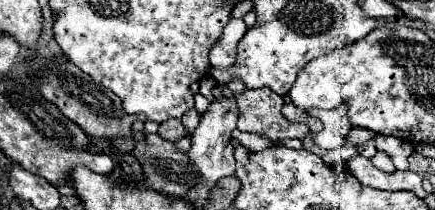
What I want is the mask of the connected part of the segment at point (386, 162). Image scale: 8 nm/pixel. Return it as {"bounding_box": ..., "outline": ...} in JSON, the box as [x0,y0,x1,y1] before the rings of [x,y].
{"bounding_box":[371,153,395,173],"outline":[[[377,153],[373,159],[371,159],[371,163],[377,167],[377,169],[381,169],[381,171],[385,171],[385,173],[393,173],[395,171],[395,165],[393,165],[393,161],[391,161],[391,157],[387,155],[387,153]]]}

